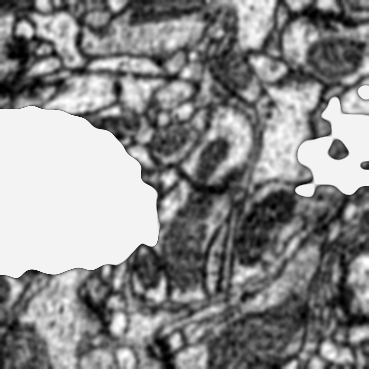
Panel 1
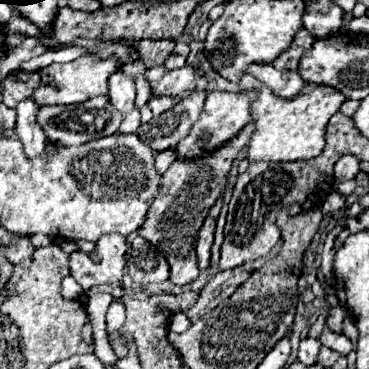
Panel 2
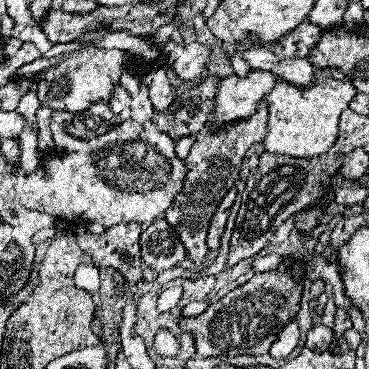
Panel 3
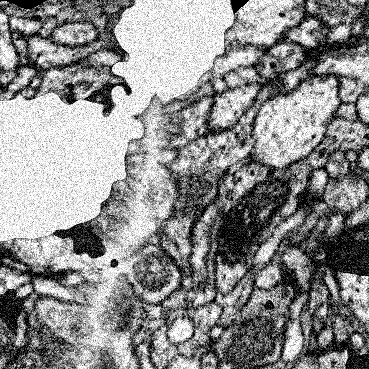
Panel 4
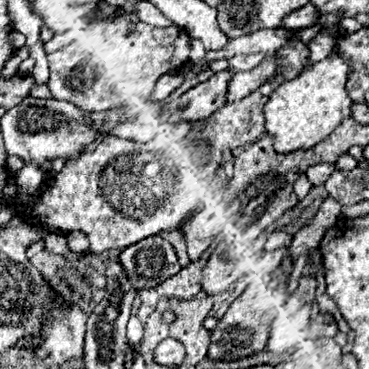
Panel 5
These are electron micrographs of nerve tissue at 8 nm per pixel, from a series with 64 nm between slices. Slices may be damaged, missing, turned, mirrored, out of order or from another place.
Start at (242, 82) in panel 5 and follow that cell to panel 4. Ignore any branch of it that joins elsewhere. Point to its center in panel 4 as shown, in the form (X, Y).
(227, 110)

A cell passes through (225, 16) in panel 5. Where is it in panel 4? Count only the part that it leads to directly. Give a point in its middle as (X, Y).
(253, 18)

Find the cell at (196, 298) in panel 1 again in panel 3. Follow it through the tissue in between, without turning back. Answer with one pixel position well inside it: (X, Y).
(212, 169)

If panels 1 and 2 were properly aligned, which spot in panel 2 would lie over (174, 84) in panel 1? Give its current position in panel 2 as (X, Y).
(160, 77)

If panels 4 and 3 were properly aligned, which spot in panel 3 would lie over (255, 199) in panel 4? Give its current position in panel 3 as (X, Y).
(274, 184)

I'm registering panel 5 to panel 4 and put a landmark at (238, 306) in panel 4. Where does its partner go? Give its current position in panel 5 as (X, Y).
(229, 303)

